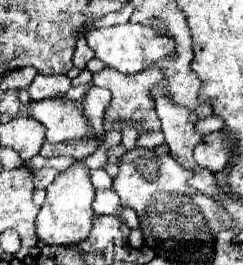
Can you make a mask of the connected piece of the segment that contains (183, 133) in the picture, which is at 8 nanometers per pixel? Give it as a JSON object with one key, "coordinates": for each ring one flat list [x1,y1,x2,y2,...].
{"coordinates":[[155,86,155,90,151,90,151,98,155,102,155,110,161,120,161,130,165,134,171,156,185,168,193,168,193,148,203,138,203,134,199,134,195,128,197,122,191,120,193,112,185,106,177,106,177,102,171,102,163,86]]}

